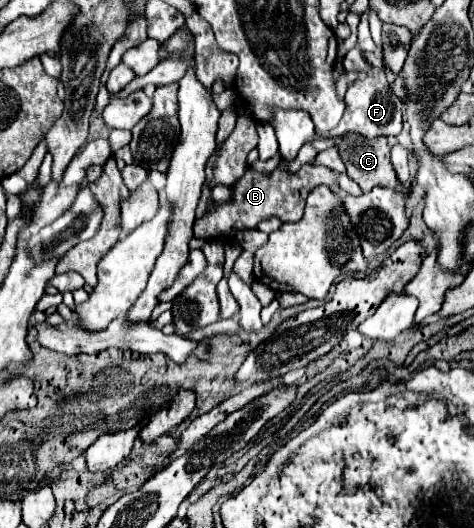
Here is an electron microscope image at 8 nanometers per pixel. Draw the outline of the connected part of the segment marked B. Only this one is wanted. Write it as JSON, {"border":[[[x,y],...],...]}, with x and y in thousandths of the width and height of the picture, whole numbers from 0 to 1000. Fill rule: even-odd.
{"border":[[[641,311],[629,326],[608,330],[599,314],[586,314],[586,322],[574,333],[553,333],[536,326],[532,318],[519,322],[515,337],[489,352],[489,379],[481,386],[451,390],[451,398],[439,409],[426,409],[414,417],[414,447],[418,451],[456,451],[468,458],[494,458],[494,447],[511,432],[540,432],[540,424],[553,413],[586,409],[595,420],[629,420],[641,405],[641,379],[646,364],[671,348],[705,348],[713,337],[709,326],[696,326],[692,318],[671,318],[658,311]]]}

